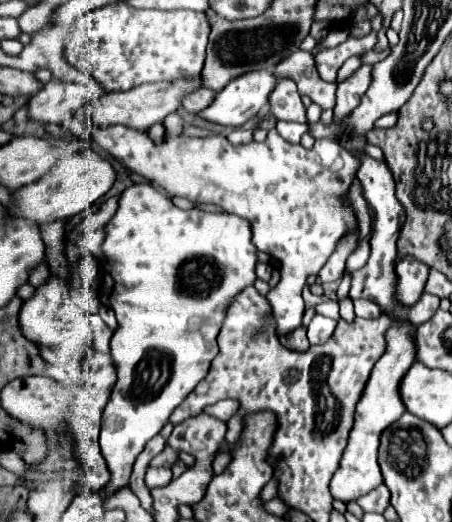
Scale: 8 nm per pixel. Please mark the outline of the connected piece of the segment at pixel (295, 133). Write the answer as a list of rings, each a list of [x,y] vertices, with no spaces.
[[[278,122],[276,130],[286,142],[300,142],[300,138],[308,132],[308,124],[296,124],[296,122]]]

